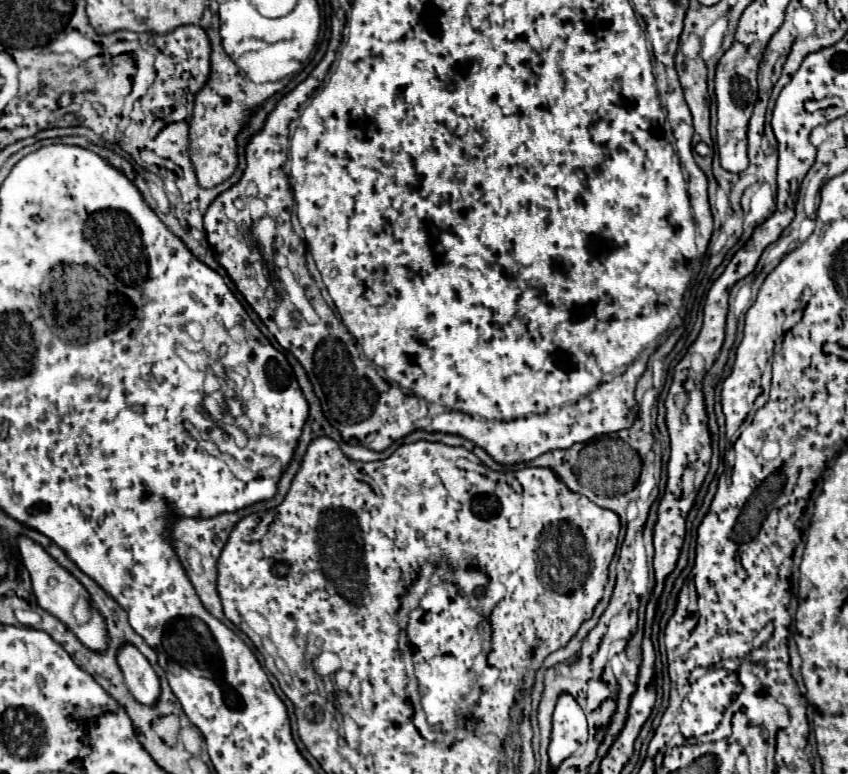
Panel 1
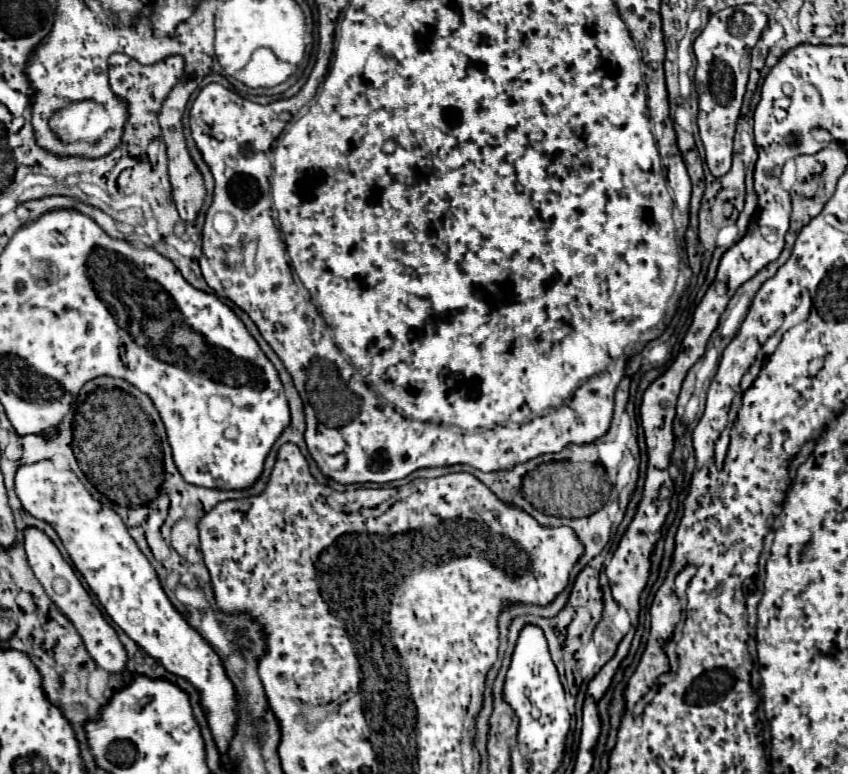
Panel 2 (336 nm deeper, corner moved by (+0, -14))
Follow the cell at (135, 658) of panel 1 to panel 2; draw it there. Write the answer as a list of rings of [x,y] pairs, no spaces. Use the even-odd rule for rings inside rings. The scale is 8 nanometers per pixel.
[[[27,528],[25,530],[25,552],[27,552],[27,558],[29,558],[29,566],[33,568],[37,580],[43,584],[45,592],[57,604],[57,608],[73,622],[73,626],[77,628],[79,636],[83,638],[83,644],[85,644],[87,652],[97,662],[97,666],[103,668],[109,674],[125,672],[125,666],[127,666],[127,650],[125,650],[125,646],[121,644],[117,632],[103,618],[101,610],[93,604],[91,596],[81,586],[81,582],[75,576],[73,568],[63,560],[63,556],[55,548],[55,544],[41,530]]]

